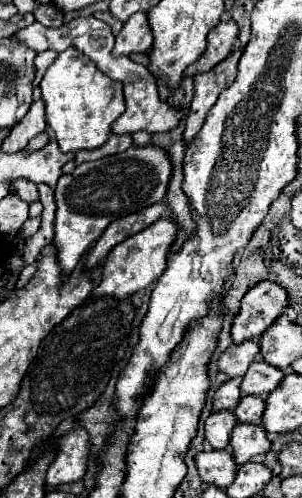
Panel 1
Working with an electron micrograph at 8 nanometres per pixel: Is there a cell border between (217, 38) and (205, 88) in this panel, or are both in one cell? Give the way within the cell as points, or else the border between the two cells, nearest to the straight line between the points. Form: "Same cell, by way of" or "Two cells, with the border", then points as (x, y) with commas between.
Two cells, with the border (193, 76), (210, 71), (212, 67), (221, 63), (225, 56), (228, 56), (237, 45)

